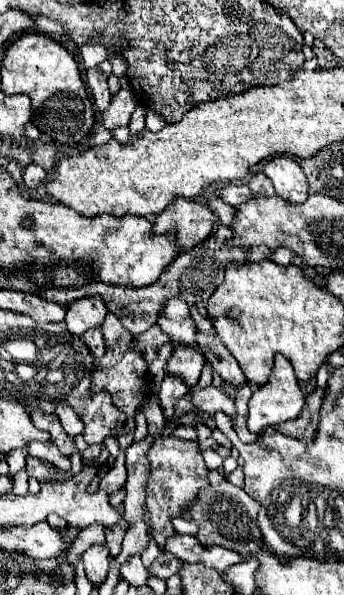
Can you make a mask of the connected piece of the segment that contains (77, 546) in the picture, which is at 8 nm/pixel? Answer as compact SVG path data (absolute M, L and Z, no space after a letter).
M87 526L77 534L71 550L67 552L67 561L71 563L74 569L77 562L81 560L81 554L85 550L89 550L93 544L103 544L105 546L105 534L103 532L105 532L103 526Z

